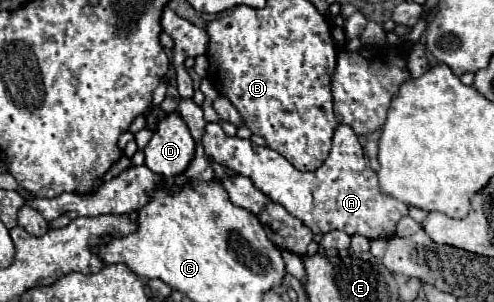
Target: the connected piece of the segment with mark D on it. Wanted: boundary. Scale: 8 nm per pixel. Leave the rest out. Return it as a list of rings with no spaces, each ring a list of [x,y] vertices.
[[[175,113],[157,123],[157,131],[145,147],[145,165],[163,177],[181,175],[195,155],[195,139],[189,127]]]

